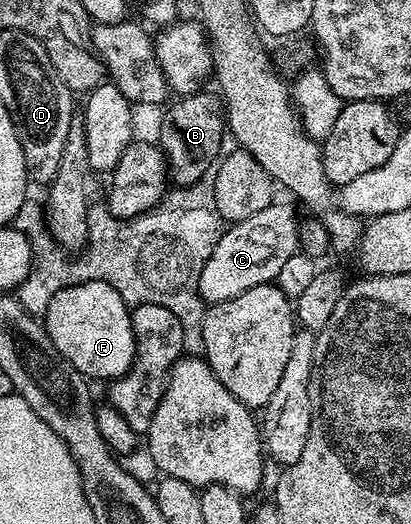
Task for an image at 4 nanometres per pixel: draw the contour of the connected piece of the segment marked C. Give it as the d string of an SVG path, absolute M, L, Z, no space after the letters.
M280 200L273 201L272 205L262 208L262 212L250 216L250 220L229 225L221 233L198 280L199 295L205 303L225 302L234 296L242 296L242 292L250 288L275 283L278 272L282 272L282 264L298 253L300 245L297 207L292 206Z

